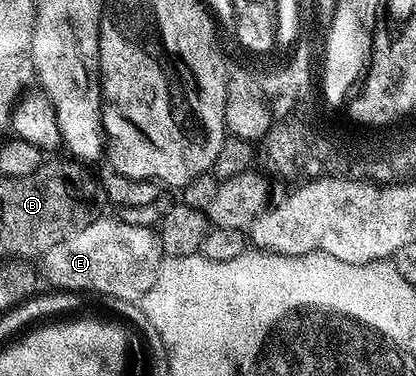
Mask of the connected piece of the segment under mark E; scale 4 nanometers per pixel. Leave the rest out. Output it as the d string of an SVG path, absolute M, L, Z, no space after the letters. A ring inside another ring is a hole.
M115 215L97 216L82 231L74 231L62 243L50 247L42 258L49 286L57 290L101 293L120 301L139 302L154 287L156 272L165 256L163 244L155 228L131 225Z

